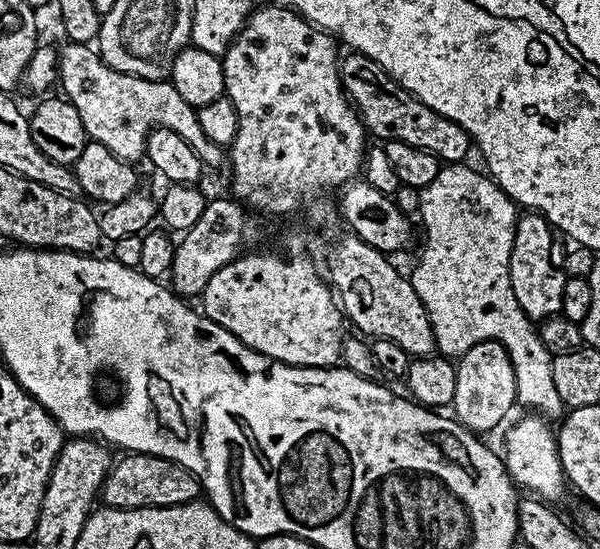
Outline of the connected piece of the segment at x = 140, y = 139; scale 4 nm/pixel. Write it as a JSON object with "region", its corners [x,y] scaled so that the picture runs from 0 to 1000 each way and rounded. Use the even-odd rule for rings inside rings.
{"region":[[[150,80],[108,82],[103,84],[98,98],[95,148],[100,157],[105,153],[103,175],[117,184],[122,195],[128,195],[128,209],[135,209],[135,224],[150,255],[182,268],[182,275],[188,275],[188,282],[195,282],[203,293],[225,297],[230,295],[230,286],[237,288],[243,281],[245,250],[252,239],[260,233],[280,233],[282,239],[292,239],[308,253],[308,260],[327,277],[340,302],[365,301],[370,293],[373,299],[373,266],[358,264],[353,253],[343,250],[330,222],[328,199],[295,169],[283,146],[235,144],[228,137],[208,137],[202,129],[188,129],[188,122],[173,115],[172,106]]]}

